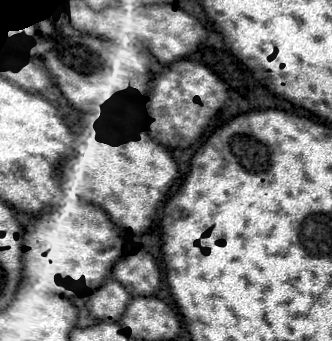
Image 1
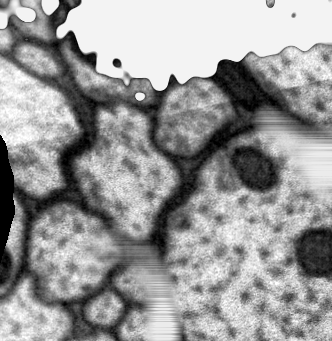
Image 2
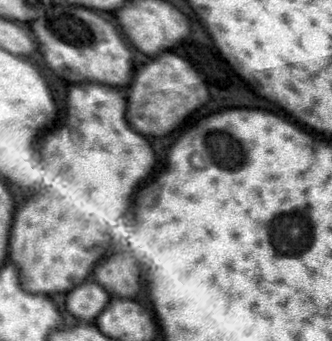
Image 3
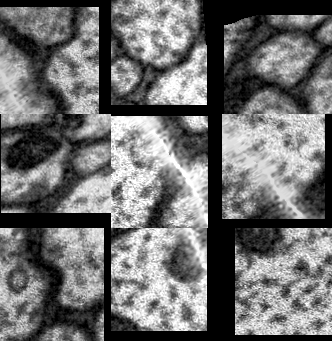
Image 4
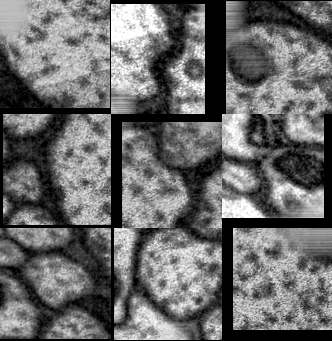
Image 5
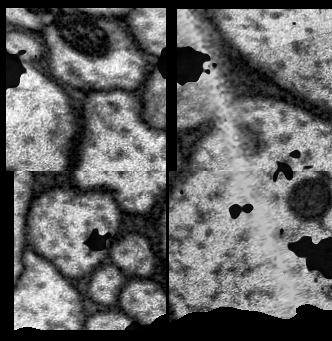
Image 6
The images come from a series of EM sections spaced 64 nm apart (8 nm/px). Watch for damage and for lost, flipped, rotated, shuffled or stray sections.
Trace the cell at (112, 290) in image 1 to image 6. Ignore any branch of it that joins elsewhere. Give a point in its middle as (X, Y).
(106, 283)

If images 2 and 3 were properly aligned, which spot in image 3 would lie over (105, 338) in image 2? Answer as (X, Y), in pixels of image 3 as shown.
(87, 328)

